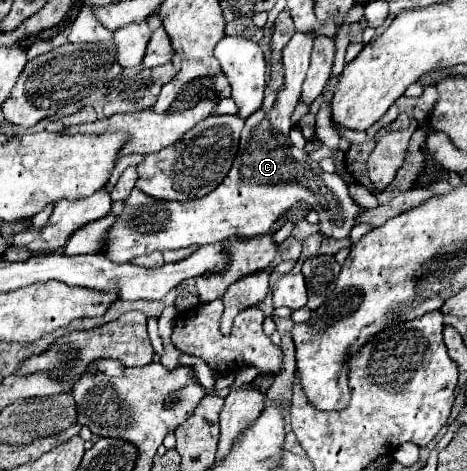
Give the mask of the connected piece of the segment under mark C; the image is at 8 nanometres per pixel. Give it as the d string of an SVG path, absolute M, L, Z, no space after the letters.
M296 32L292 36L292 40L288 42L288 46L284 48L284 54L282 54L284 56L284 86L280 88L272 110L254 112L246 120L244 130L242 130L242 138L240 138L240 152L236 154L236 160L234 160L228 176L222 180L222 184L214 192L210 192L208 196L204 196L200 200L192 200L192 202L154 200L154 198L146 196L144 192L140 192L138 188L134 188L124 202L124 210L116 216L116 222L104 234L102 250L104 250L104 256L108 260L112 260L116 264L124 264L136 256L144 256L144 254L150 254L154 250L178 250L178 248L188 248L192 244L204 246L204 244L212 244L212 240L224 240L224 238L232 238L232 236L238 236L238 238L262 236L270 230L270 226L282 214L286 214L290 208L294 208L300 202L308 204L310 208L314 208L318 212L320 232L324 236L348 238L350 230L356 226L356 218L362 214L362 206L358 206L354 202L354 198L350 196L348 184L342 180L342 176L326 174L318 162L308 162L306 152L292 150L292 144L288 140L288 134L292 130L290 118L292 118L294 108L300 100L300 86L306 78L312 42L314 42L314 38L310 34Z

